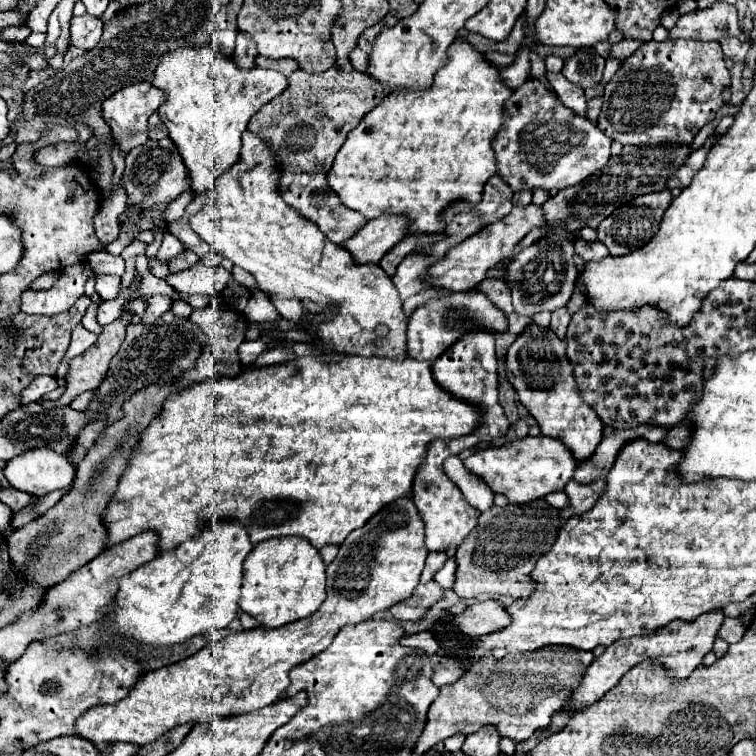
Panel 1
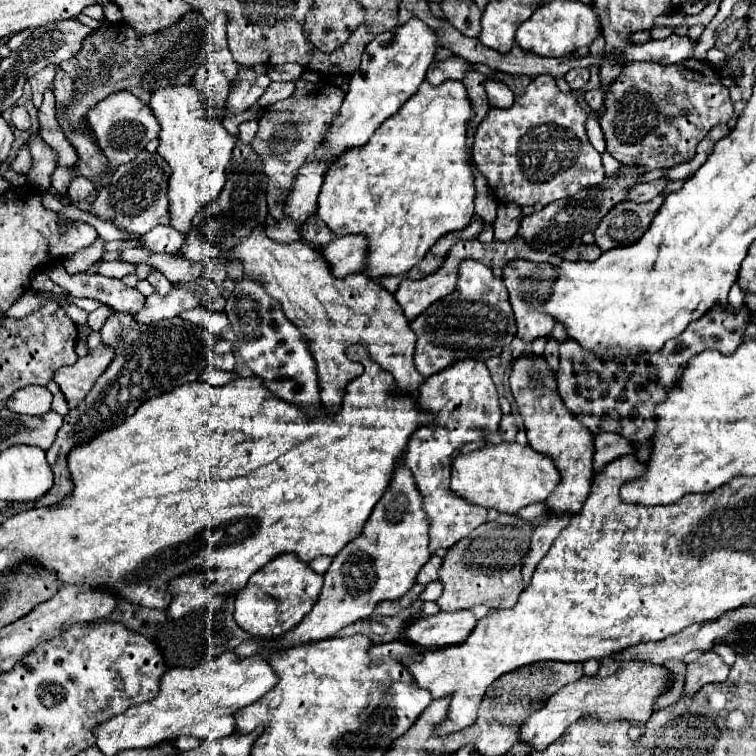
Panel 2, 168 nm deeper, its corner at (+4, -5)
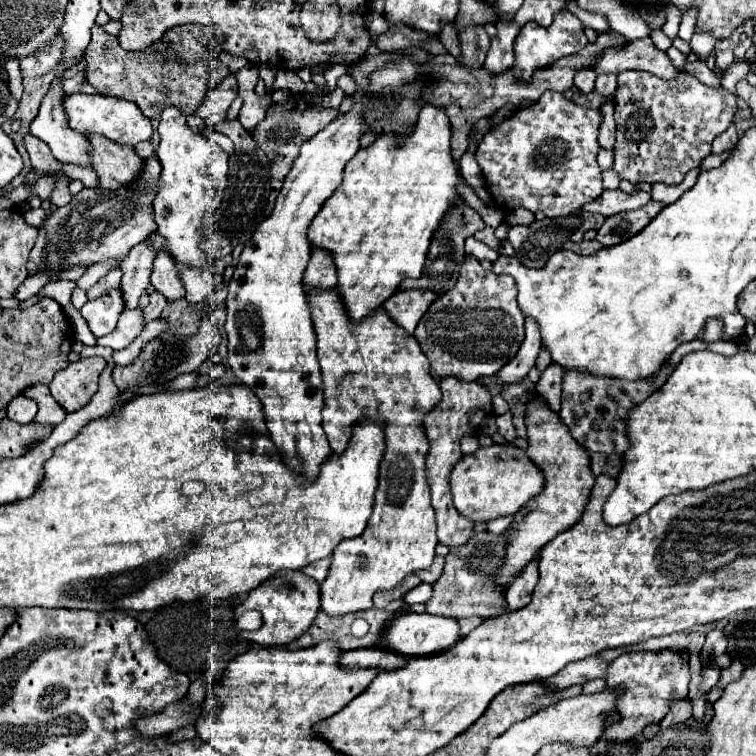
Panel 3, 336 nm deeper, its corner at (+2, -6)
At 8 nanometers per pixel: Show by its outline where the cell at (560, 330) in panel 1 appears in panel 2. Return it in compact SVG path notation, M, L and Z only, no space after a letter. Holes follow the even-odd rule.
M546 336L546 352L544 352L544 356L546 356L552 370L558 370L558 346L560 346L558 340L554 340L552 336Z

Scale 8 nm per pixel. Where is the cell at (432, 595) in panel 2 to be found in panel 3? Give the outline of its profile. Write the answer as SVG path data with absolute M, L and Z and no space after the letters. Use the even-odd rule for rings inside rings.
M422 583L420 587L416 587L408 595L404 595L404 601L408 605L414 605L414 603L426 603L430 597L432 597L432 585Z

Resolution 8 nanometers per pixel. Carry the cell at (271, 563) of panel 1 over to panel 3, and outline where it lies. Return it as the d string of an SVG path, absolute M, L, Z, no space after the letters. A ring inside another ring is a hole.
M284 571L282 577L272 577L272 579L264 581L260 587L256 587L254 591L250 591L248 599L234 611L236 619L248 609L260 611L264 623L258 631L240 631L240 635L244 639L258 643L262 647L288 645L312 627L312 623L320 611L320 585L314 579L308 579L300 571Z

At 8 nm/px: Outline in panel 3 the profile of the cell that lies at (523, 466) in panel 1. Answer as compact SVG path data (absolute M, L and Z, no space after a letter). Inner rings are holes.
M510 443L480 447L476 453L464 455L452 469L450 477L454 505L470 521L492 521L496 517L514 515L528 499L536 497L544 487L544 477L530 463L526 453Z

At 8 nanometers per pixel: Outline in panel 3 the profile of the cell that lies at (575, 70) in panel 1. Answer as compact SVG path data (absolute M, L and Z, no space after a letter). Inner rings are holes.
M578 71L574 77L574 87L580 93L590 93L594 91L594 81L596 81L596 71Z

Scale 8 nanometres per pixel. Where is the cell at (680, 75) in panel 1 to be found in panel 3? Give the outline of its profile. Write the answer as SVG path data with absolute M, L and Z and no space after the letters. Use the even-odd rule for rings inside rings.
M622 71L618 75L618 89L614 93L614 119L616 119L616 145L614 145L614 171L620 179L638 183L666 183L678 185L690 169L700 167L702 159L710 155L714 137L728 129L736 113L736 97L724 87L708 87L688 73L680 73L674 81L662 81L648 71Z

